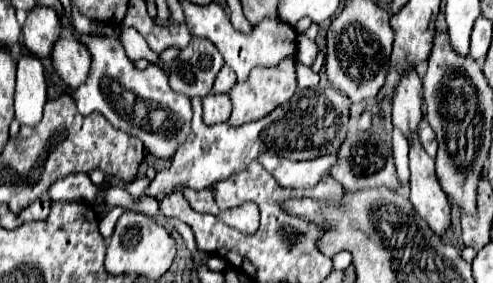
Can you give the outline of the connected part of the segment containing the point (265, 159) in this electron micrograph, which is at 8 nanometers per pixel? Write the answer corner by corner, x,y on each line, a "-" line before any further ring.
262,154
260,164
278,180
284,188
308,188
318,184
322,176
330,174
330,168
338,164
338,156
320,156
318,160
306,160
306,162
294,162
294,160
282,160
282,156
270,156

